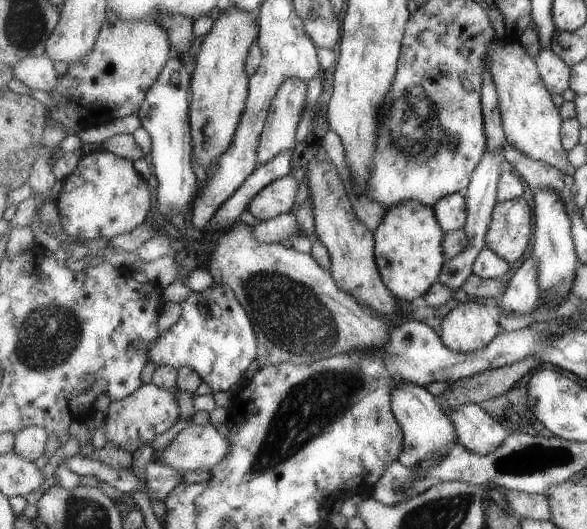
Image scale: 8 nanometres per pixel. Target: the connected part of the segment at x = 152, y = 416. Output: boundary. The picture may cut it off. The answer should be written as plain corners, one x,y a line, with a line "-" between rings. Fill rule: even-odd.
155,383
143,385
137,392
123,400
111,401
103,420
104,432
109,442
133,454
143,444
153,442
159,434
167,432
181,417
181,409
176,395
171,390
159,388

